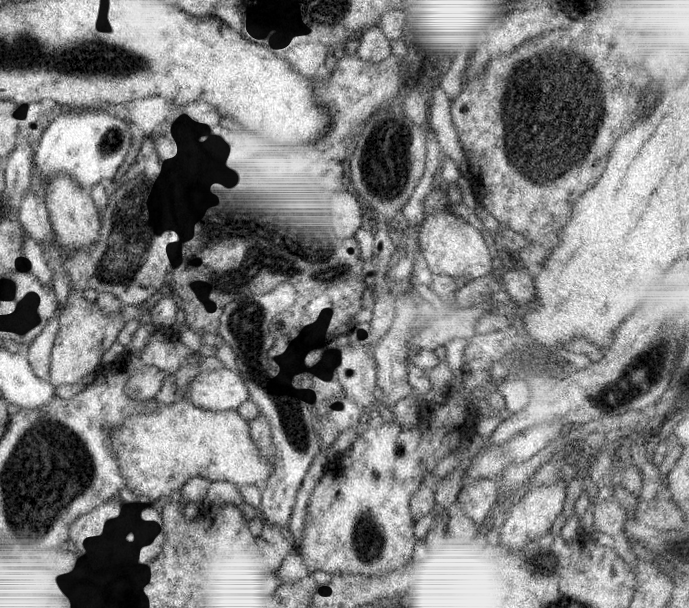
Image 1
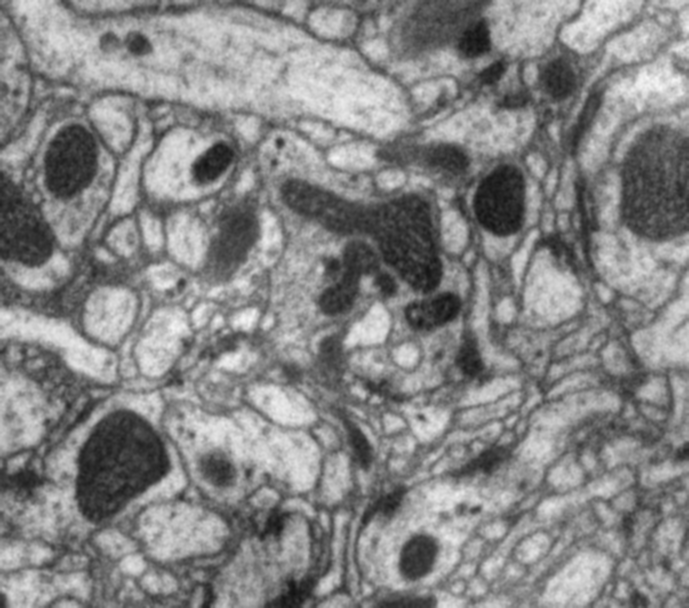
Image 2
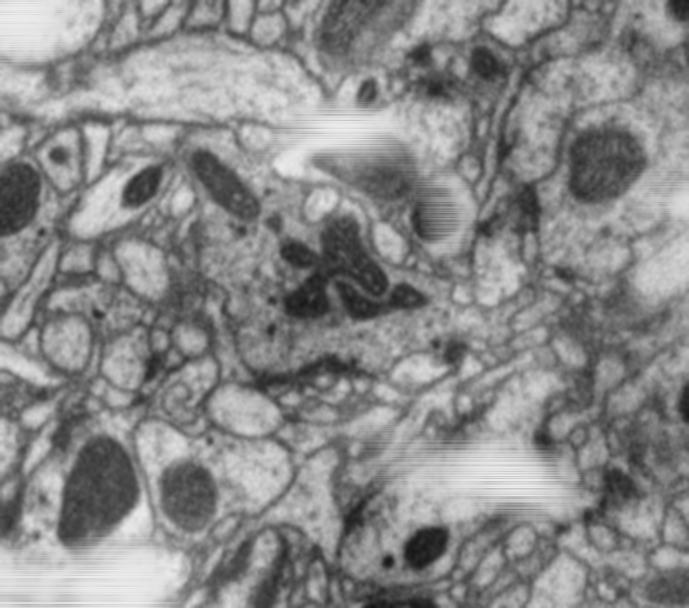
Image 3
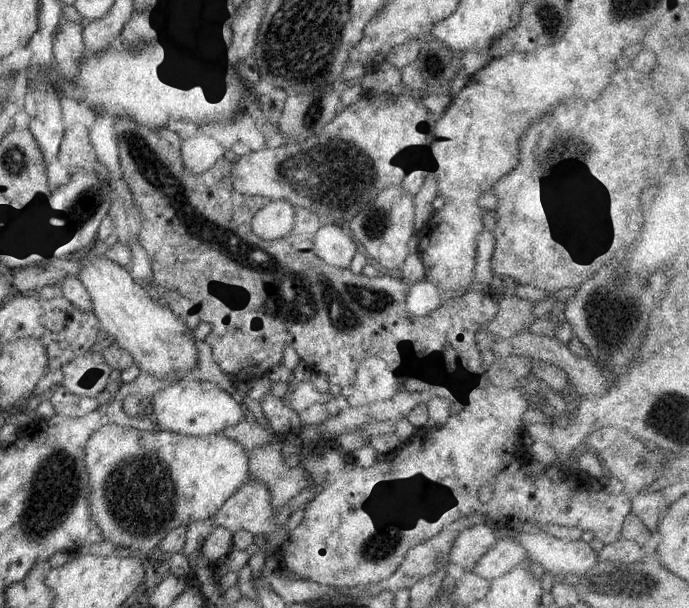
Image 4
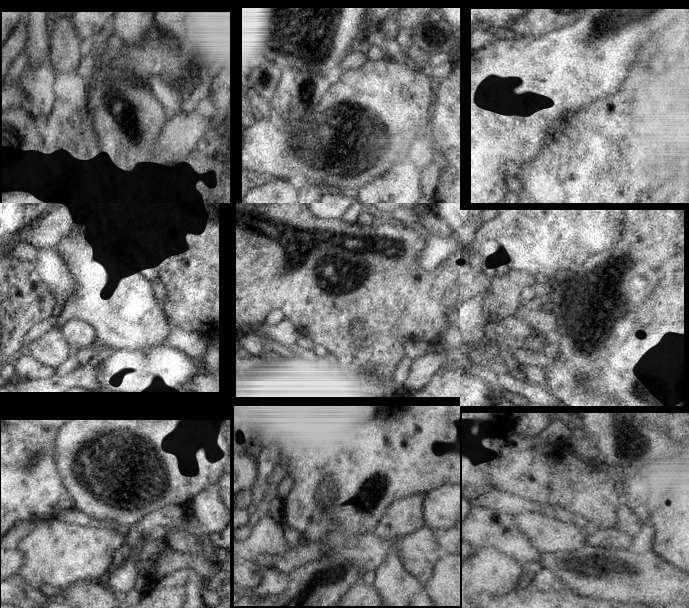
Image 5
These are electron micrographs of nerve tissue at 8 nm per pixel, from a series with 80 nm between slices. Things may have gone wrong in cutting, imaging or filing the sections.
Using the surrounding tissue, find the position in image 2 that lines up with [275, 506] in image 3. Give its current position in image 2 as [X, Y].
[304, 491]

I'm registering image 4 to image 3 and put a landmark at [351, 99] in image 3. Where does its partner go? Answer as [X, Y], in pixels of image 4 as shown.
[302, 109]

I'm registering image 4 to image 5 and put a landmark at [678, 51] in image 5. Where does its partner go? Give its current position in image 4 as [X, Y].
[666, 63]

